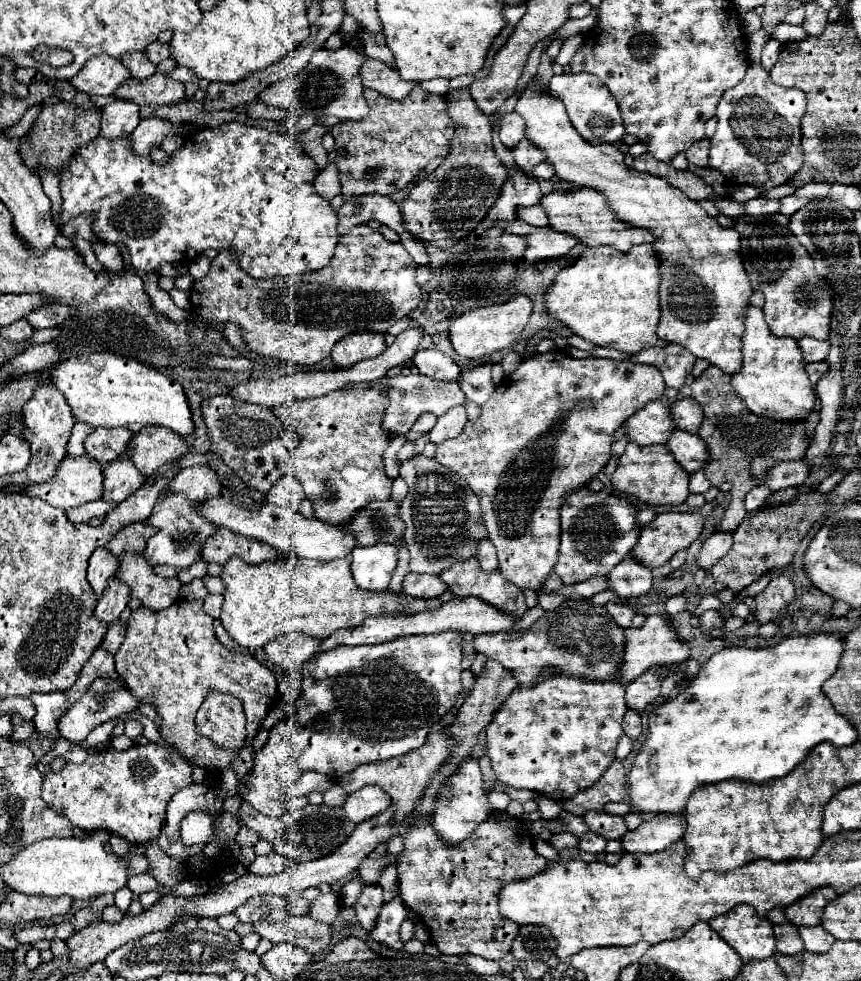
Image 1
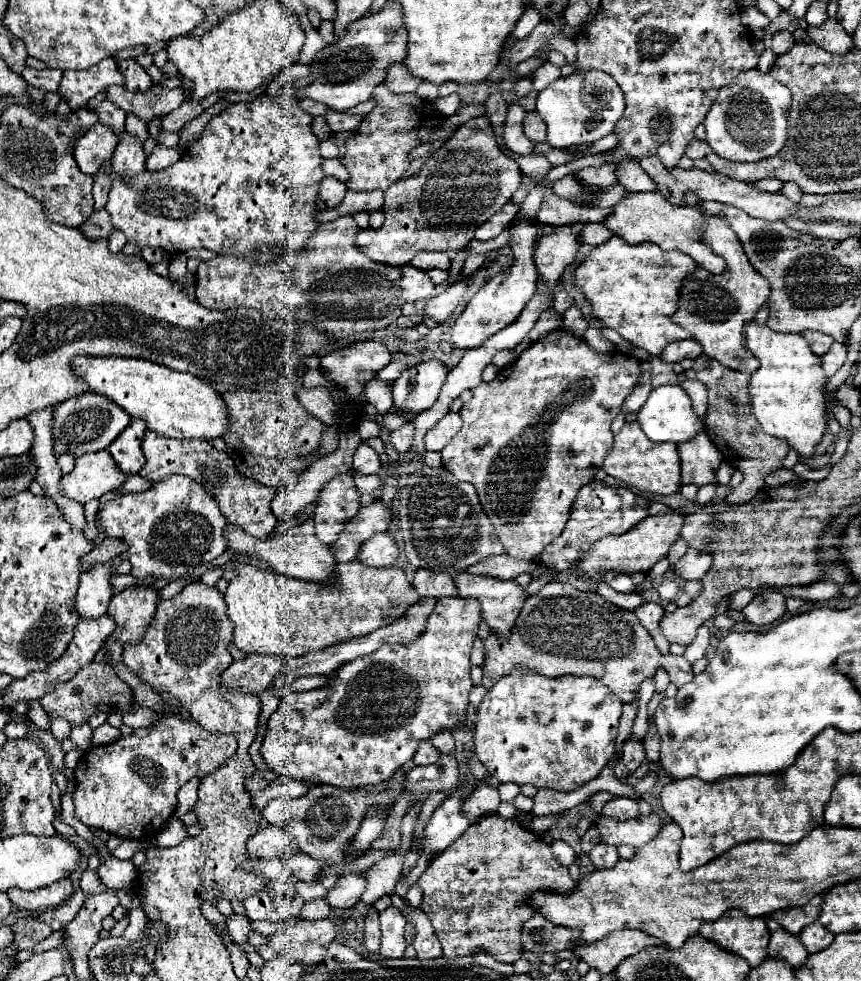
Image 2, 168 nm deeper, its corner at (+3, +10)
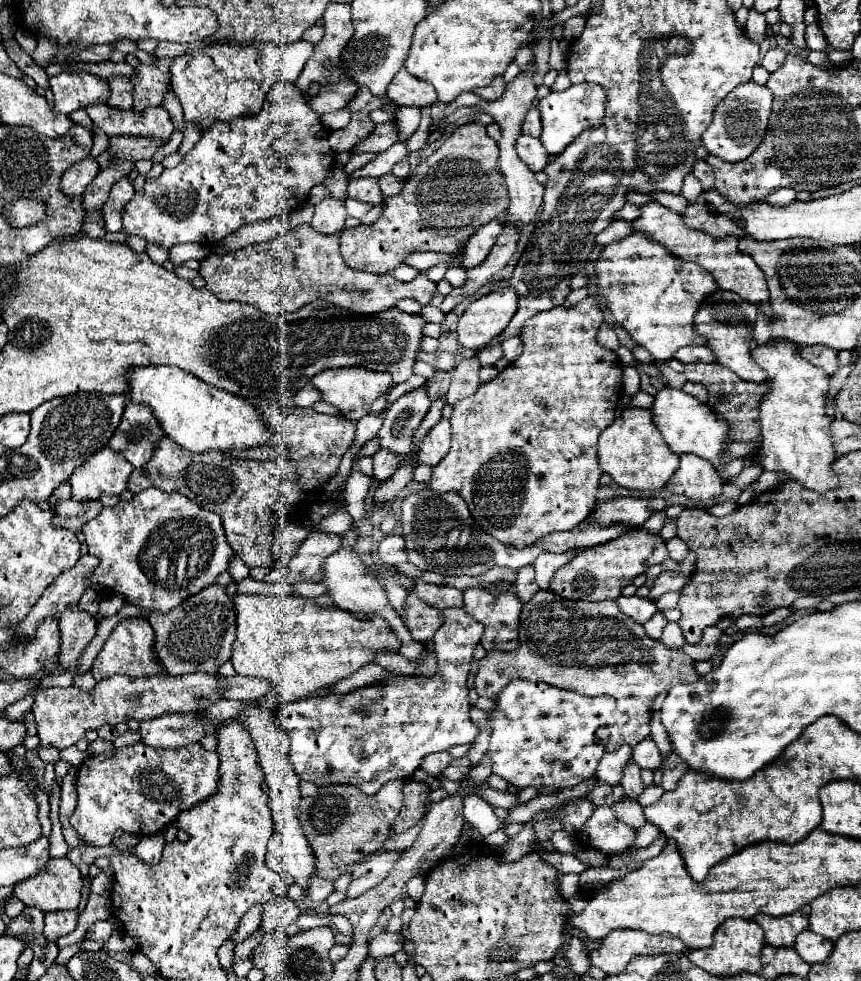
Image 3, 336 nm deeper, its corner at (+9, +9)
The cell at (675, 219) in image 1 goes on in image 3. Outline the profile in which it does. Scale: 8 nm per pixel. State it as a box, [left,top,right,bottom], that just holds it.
[694,291,766,383]

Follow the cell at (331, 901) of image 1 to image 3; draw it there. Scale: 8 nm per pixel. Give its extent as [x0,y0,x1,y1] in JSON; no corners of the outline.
[346,849,402,899]

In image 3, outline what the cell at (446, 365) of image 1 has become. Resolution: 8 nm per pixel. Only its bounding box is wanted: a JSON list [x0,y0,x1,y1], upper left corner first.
[378,389,430,463]

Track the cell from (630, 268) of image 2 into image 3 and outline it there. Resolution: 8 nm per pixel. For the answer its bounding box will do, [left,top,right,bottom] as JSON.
[596,233,720,361]

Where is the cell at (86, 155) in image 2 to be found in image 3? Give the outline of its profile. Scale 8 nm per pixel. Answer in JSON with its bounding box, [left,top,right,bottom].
[60,157,100,197]

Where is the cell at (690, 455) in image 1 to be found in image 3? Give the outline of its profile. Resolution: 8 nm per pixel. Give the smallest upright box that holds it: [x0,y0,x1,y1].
[666,455,722,503]

